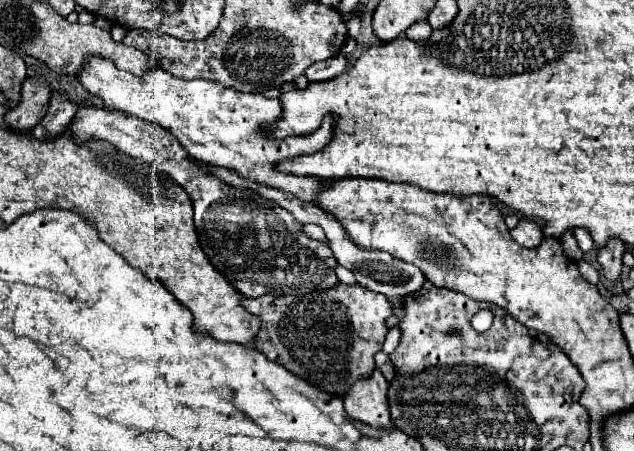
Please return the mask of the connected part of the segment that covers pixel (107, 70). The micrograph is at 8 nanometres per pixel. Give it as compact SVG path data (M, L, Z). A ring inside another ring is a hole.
M91 55L85 61L83 69L77 73L77 79L91 95L103 99L105 107L119 109L125 115L139 117L143 121L155 123L157 127L165 127L171 135L179 139L181 147L189 153L189 157L203 161L211 167L233 169L245 179L253 179L257 183L265 183L275 189L293 193L305 203L311 203L313 197L323 189L323 183L327 183L315 177L297 177L297 175L279 173L275 169L275 163L289 157L299 157L319 151L329 141L329 133L331 133L329 119L321 125L319 131L311 135L275 141L265 135L263 127L279 119L283 109L279 99L267 99L261 93L231 91L227 87L221 87L221 83L211 83L203 79L185 81L173 77L161 67L149 69L147 73L137 77L129 71L117 69L115 63L99 55Z

